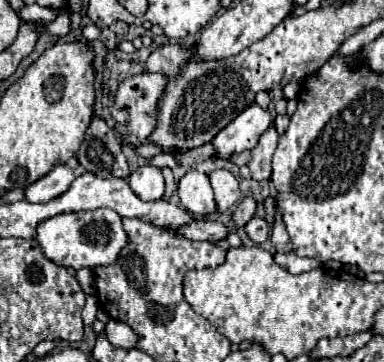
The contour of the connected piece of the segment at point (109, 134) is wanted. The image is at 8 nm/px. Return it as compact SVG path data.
M92 117L92 123L84 135L84 141L76 153L80 165L98 177L122 177L130 175L122 145L118 143L114 129L100 117Z

